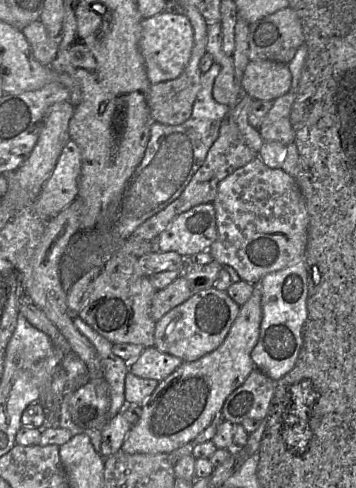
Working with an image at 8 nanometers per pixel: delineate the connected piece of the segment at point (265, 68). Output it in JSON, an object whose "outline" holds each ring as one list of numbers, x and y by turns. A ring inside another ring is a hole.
{"outline":[[250,61,241,80,241,89,254,100,274,101,293,90,292,74,284,63]]}

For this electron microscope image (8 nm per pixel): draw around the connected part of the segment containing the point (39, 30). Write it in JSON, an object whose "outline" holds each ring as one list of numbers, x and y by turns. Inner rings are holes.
{"outline":[[38,20,21,30,27,39,34,58,44,66,52,66,58,55,58,40,51,38]]}

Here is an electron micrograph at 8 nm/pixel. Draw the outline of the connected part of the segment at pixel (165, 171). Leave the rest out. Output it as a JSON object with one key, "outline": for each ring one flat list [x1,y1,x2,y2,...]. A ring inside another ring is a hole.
{"outline":[[214,62,206,73,201,73,200,90,187,121,180,125,155,122,151,126,144,157,116,203,116,212,110,223,114,235,120,239,127,239,146,220,178,198,203,164,208,151,219,136,223,120,230,112,229,106,217,103,212,95,213,85,220,70,220,65]]}

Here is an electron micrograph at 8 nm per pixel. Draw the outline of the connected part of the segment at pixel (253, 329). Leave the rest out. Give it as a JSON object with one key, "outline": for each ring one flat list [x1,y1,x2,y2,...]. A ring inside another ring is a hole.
{"outline":[[260,284,253,285,250,298,240,306,238,316,221,345,198,360,183,362,174,372,158,382,154,392,142,403,141,416,137,423,130,427,120,448,122,451,129,454,171,453,187,443,193,443,196,436,207,428,218,414,221,414,226,398,241,386,255,369,251,352,257,344,260,333,262,292]]}

